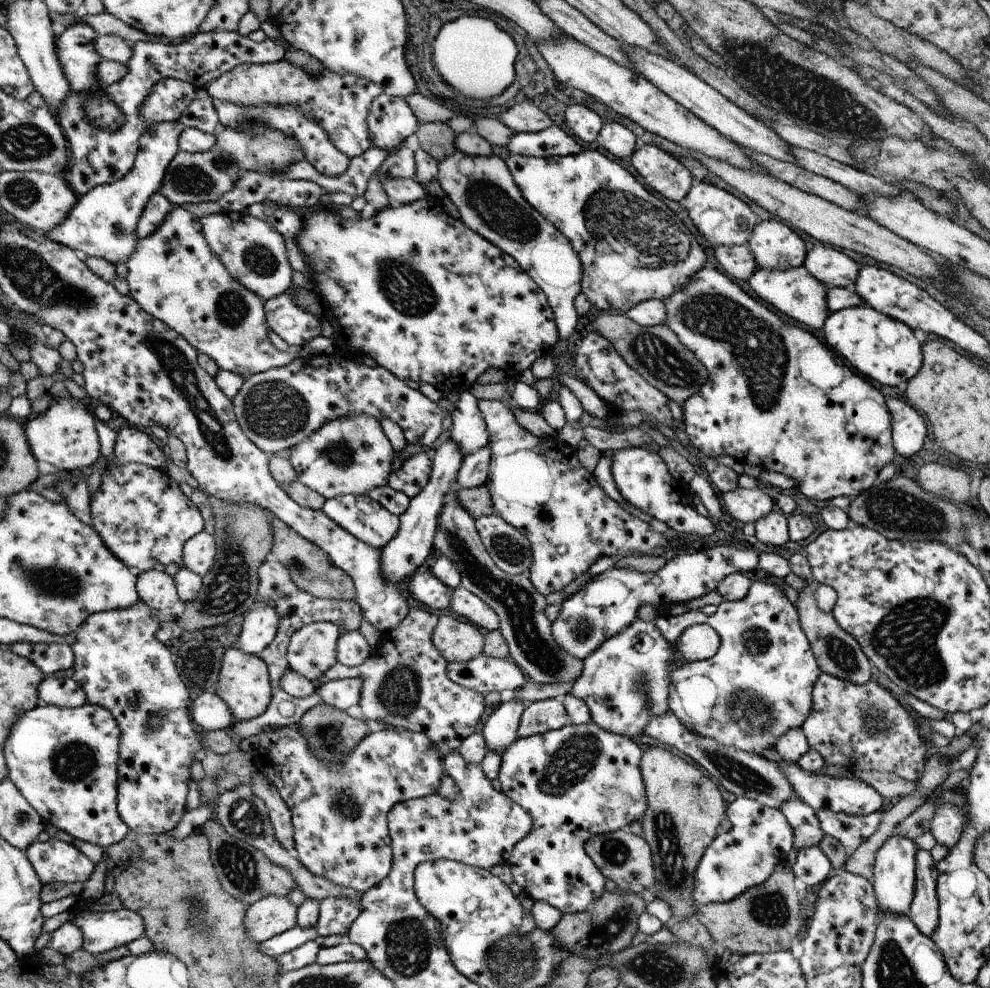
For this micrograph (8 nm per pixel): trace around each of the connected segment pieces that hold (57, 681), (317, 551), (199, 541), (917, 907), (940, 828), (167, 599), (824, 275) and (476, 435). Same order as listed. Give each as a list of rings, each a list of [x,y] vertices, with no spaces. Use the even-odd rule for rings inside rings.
[[[47,675],[39,687],[39,698],[44,704],[58,706],[58,708],[80,708],[87,703],[84,690],[78,682],[71,678],[54,678]]]
[[[288,525],[284,526],[284,528],[274,526],[273,532],[275,533],[275,540],[271,552],[276,554],[278,561],[282,562],[288,568],[292,582],[300,590],[306,591],[317,599],[323,596],[327,596],[328,598],[342,598],[344,600],[355,599],[358,591],[351,576],[348,576],[348,573],[344,572],[344,569],[336,566],[327,553],[319,548],[319,545],[312,544],[312,541],[300,536],[300,533],[293,531]],[[334,584],[342,588],[340,597],[332,590]]]
[[[199,532],[184,544],[183,566],[202,578],[215,566],[217,551],[215,535]]]
[[[916,849],[915,890],[910,912],[906,914],[914,926],[928,938],[939,923],[939,900],[936,892],[938,870],[932,854]]]
[[[942,804],[936,807],[930,822],[930,832],[936,839],[936,844],[952,850],[964,832],[965,823],[966,817],[960,806]]]
[[[159,570],[141,572],[137,575],[136,592],[139,593],[139,600],[149,604],[152,610],[172,608],[178,602],[179,596],[173,576]]]
[[[822,243],[806,253],[803,265],[824,285],[847,289],[852,288],[861,269],[861,266],[844,252],[823,246]]]
[[[463,391],[449,417],[450,440],[454,440],[462,456],[478,452],[480,448],[489,446],[490,435],[486,422],[480,414],[478,399],[471,391]]]

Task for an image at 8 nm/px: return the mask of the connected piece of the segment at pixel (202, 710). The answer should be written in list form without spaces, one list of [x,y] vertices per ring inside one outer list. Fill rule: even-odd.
[[[203,692],[192,704],[192,721],[199,730],[227,730],[234,721],[228,704],[216,693]]]

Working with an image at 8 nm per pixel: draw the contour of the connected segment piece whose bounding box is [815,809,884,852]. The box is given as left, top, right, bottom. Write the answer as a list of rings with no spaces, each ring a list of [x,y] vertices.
[[[826,809],[815,811],[815,813],[825,834],[836,838],[840,844],[853,852],[878,830],[884,812],[880,810],[859,817],[844,813],[836,814]]]

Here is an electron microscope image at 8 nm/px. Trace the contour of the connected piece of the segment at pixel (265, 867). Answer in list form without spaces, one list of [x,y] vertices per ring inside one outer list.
[[[214,814],[214,818],[210,818],[208,822],[204,822],[200,832],[207,836],[211,843],[211,861],[219,875],[220,884],[223,884],[224,890],[236,897],[236,900],[243,901],[245,906],[250,906],[270,895],[288,896],[294,888],[299,888],[292,872],[270,862],[266,854],[256,850],[254,846],[230,836],[218,822],[218,814]]]

